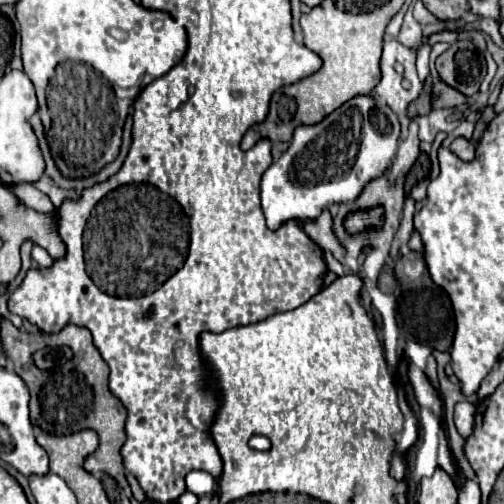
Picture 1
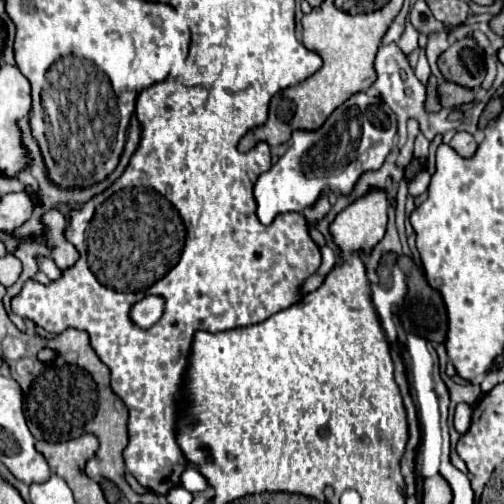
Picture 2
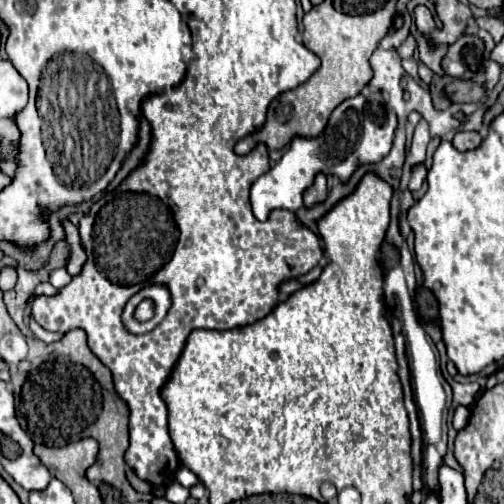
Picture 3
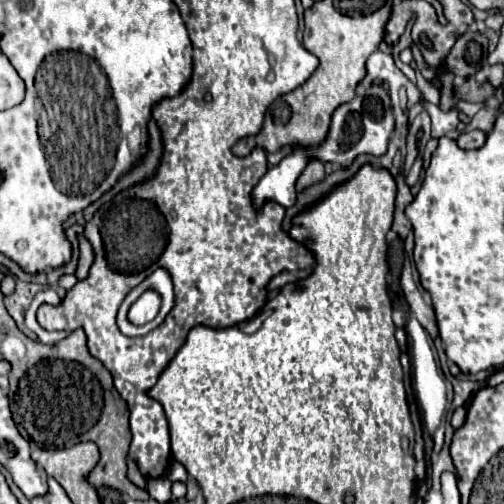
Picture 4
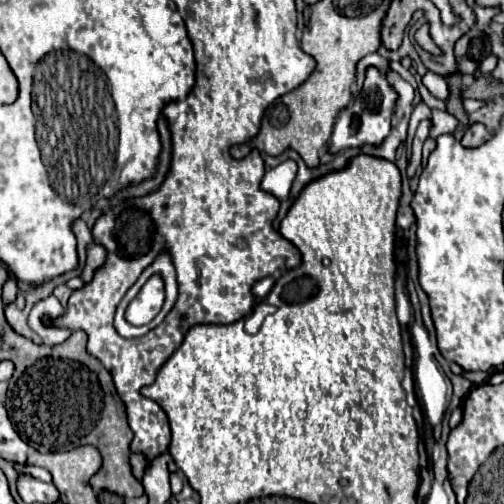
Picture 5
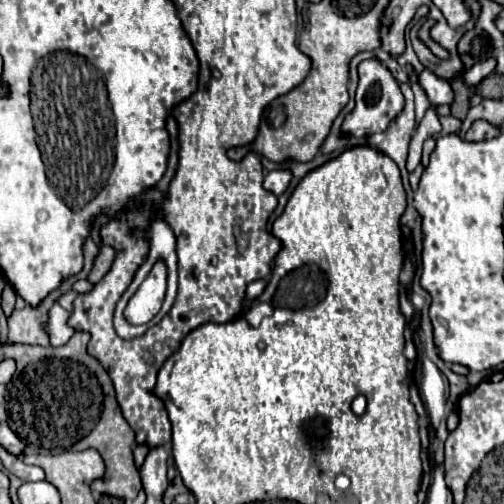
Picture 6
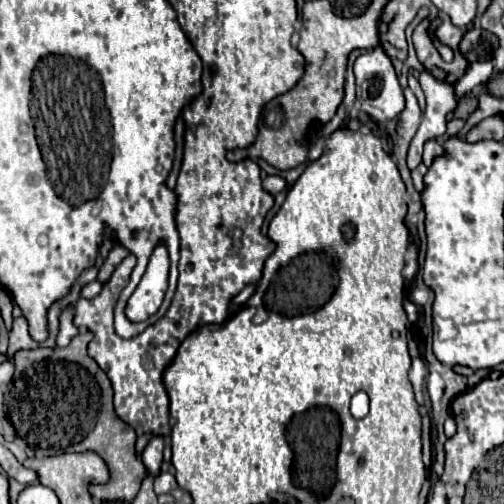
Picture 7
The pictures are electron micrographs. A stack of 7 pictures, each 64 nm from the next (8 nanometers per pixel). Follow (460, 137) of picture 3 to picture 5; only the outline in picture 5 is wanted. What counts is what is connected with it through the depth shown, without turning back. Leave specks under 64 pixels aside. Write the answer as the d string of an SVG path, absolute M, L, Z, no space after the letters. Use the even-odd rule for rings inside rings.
M474 124L466 130L466 134L462 136L460 144L466 146L466 148L476 148L476 146L482 146L486 140L490 140L490 132L486 130L486 126L482 124Z

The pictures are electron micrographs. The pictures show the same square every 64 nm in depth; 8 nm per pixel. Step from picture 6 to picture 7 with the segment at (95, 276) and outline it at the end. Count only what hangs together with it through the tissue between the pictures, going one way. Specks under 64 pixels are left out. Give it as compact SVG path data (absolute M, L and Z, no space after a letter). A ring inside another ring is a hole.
M114 246L114 248L108 252L108 256L106 256L106 260L104 260L104 264L102 264L100 272L98 272L98 282L104 284L104 282L112 276L116 264L120 264L120 260L126 258L128 254L130 254L130 252L128 252L124 246Z

